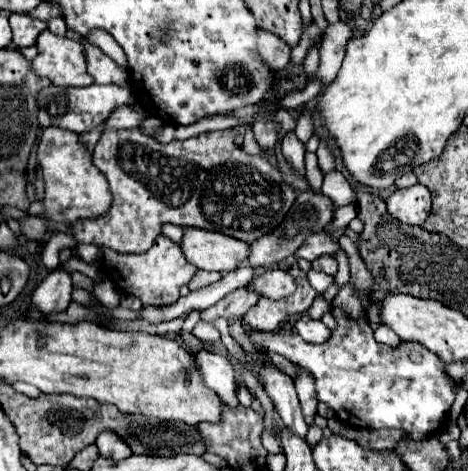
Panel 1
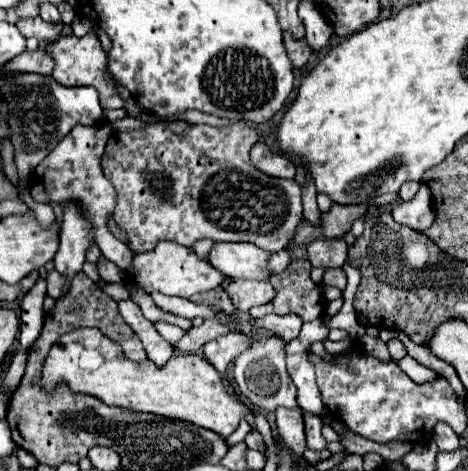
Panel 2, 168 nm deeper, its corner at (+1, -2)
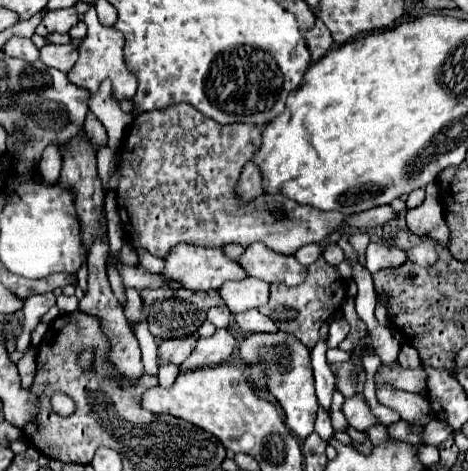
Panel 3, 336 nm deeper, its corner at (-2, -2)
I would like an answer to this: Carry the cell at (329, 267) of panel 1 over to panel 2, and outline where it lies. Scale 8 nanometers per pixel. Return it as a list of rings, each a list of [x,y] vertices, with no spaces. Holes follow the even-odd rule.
[[[328,269],[324,275],[324,285],[332,285],[332,287],[338,287],[340,291],[344,291],[346,289],[344,269]]]

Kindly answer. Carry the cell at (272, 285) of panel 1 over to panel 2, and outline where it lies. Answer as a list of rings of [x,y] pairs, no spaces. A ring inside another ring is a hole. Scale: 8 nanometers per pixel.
[[[236,279],[230,281],[226,287],[228,297],[232,299],[236,311],[250,311],[256,305],[264,305],[274,299],[276,291],[270,281],[244,281]]]

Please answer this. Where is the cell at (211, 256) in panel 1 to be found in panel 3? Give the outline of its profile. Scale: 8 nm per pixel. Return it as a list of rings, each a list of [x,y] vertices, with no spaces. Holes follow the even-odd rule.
[[[259,241],[249,245],[237,263],[243,265],[247,275],[263,279],[267,283],[299,285],[299,281],[305,277],[305,267],[299,265],[293,255],[279,255]]]

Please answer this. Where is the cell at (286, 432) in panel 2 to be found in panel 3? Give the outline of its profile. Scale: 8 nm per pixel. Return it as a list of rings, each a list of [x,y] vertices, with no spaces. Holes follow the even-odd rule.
[[[253,333],[245,337],[239,343],[239,353],[243,361],[249,363],[261,363],[263,369],[267,369],[269,375],[269,391],[279,401],[279,405],[285,411],[285,423],[287,427],[299,437],[305,439],[313,431],[315,415],[319,409],[317,397],[315,397],[315,383],[313,383],[313,371],[311,371],[311,359],[309,349],[297,341],[297,337],[291,337],[289,333]]]

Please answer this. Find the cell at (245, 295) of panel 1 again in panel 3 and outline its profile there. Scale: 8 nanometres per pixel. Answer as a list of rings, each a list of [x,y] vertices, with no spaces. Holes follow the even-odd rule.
[[[189,335],[183,339],[165,339],[159,343],[159,361],[171,361],[181,365],[195,349],[199,335]]]

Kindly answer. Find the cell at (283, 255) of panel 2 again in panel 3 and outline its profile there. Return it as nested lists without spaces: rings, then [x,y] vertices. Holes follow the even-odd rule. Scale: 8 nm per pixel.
[[[309,243],[309,245],[303,245],[303,247],[299,247],[297,251],[295,251],[295,259],[301,263],[301,265],[311,265],[317,257],[319,257],[319,253],[321,253],[321,249],[319,249],[319,245],[315,245],[315,243]]]

